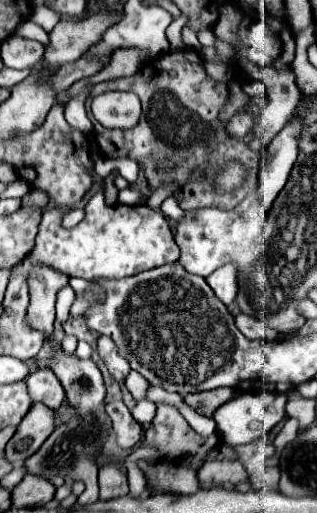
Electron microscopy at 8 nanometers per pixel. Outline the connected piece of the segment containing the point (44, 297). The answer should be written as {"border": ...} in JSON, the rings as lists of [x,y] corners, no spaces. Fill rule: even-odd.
{"border":[[[37,268],[35,272],[31,272],[29,280],[31,302],[29,302],[27,322],[31,322],[33,328],[39,328],[41,332],[47,332],[47,336],[53,334],[57,292],[67,284],[69,278],[51,268]]]}

